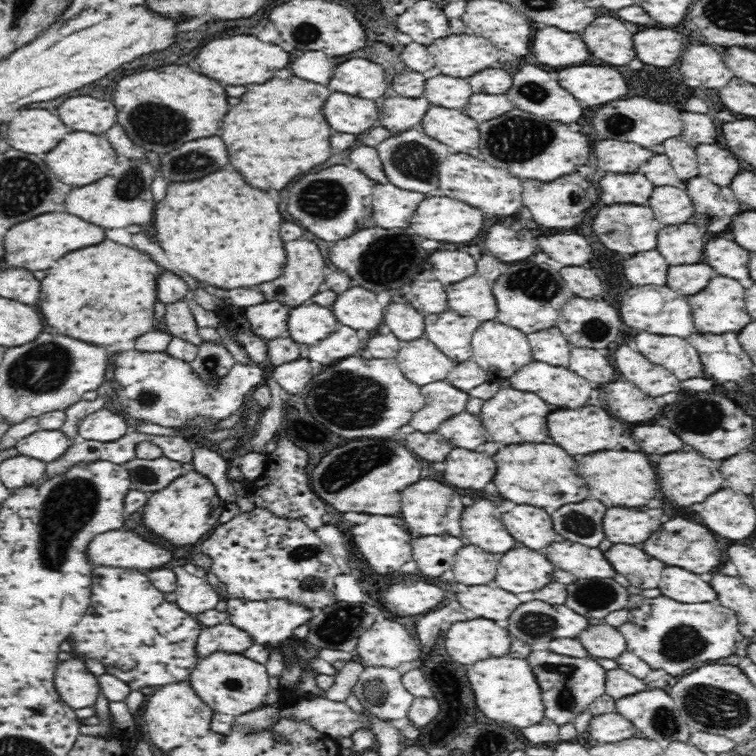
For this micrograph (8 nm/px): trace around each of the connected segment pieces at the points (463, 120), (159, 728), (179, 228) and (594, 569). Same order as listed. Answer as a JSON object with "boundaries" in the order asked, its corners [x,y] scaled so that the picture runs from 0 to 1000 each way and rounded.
{"boundaries":[[[[569,140],[561,151],[556,171],[569,183],[593,194],[594,202],[604,204],[634,193],[634,163],[611,146]]],[[[249,901],[226,903],[206,911],[190,937],[190,968],[213,993],[222,997],[278,968],[280,939],[259,921]]],[[[288,225],[267,238],[254,241],[225,241],[222,257],[205,270],[201,294],[220,341],[241,360],[278,378],[331,381],[368,368],[376,357],[380,341],[376,320],[370,315],[373,283],[368,280],[365,267],[349,251],[328,246],[320,230],[312,225]]],[[[746,713],[741,717],[731,717],[728,722],[714,729],[734,750],[757,757],[765,766],[810,765],[816,758],[807,743],[804,743],[803,737],[799,735],[799,730],[791,726],[791,724],[780,725]]]]}

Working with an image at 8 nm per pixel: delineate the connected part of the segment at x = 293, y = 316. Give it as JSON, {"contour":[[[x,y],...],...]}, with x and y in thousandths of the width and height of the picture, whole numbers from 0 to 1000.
{"contour":[[[409,399],[385,409],[380,430],[380,443],[389,452],[406,456],[429,450],[434,442],[450,434],[450,429],[444,429],[439,407]]]}

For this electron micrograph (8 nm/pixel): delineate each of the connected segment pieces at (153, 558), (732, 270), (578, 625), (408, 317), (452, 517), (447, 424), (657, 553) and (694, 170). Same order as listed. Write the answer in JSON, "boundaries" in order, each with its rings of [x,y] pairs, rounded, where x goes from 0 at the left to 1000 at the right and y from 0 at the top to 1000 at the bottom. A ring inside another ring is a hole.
{"boundaries":[[[[161,700],[127,708],[114,725],[122,749],[194,754],[225,743],[228,728]]],[[[939,315],[931,323],[934,325],[931,325],[930,339],[950,362],[974,370],[991,365],[987,349],[995,336],[989,331],[979,328],[974,320],[960,315]]],[[[718,794],[692,795],[672,815],[668,833],[679,847],[688,847],[704,857],[720,858],[735,844],[763,844],[778,825],[775,816],[759,810],[747,799],[725,799]]],[[[540,399],[521,401],[512,405],[508,426],[524,447],[532,452],[550,450],[561,444],[561,417]]],[[[556,635],[553,640],[545,640],[545,646],[537,646],[532,651],[532,685],[534,696],[545,706],[545,712],[569,708],[595,708],[610,710],[610,683],[614,675],[611,656],[577,635]]],[[[618,542],[587,556],[586,561],[582,561],[579,571],[598,590],[606,590],[606,593],[627,595],[635,587],[646,585],[646,571],[640,571],[640,563],[638,563],[635,553],[622,548]],[[640,574],[643,574],[643,582],[640,582]]],[[[899,683],[886,685],[878,693],[878,704],[873,704],[868,714],[860,712],[852,720],[852,728],[864,739],[876,741],[884,749],[902,749],[902,751],[907,751],[913,757],[921,757],[921,759],[934,759],[934,757],[947,754],[952,749],[952,741],[955,741],[955,730],[950,725],[950,717],[947,717],[944,706],[934,696],[929,696],[923,690],[915,690],[915,688],[907,688],[907,685],[899,685]]],[[[897,181],[884,183],[872,196],[878,196],[873,200],[886,209],[889,220],[894,222],[897,235],[902,241],[907,241],[926,231],[923,206],[915,193],[903,188],[899,183],[897,185],[894,183]]]]}

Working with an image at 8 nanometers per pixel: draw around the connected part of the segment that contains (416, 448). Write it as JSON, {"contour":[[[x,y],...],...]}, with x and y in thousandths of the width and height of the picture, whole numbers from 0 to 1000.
{"contour":[[[549,570],[537,577],[537,590],[545,595],[550,603],[566,608],[566,611],[587,611],[598,590],[577,571]]]}

